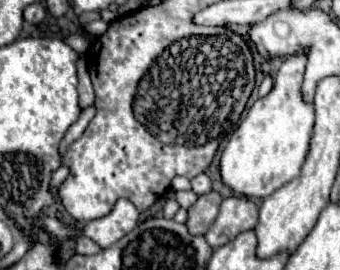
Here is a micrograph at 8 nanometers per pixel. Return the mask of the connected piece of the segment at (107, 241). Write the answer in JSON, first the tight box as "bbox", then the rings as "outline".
{"bbox":[82,198,138,248],"outline":[[[120,198],[114,210],[98,220],[88,222],[82,228],[82,234],[92,238],[100,248],[110,248],[118,238],[124,238],[130,230],[134,230],[138,222],[138,210],[126,198]]]}

